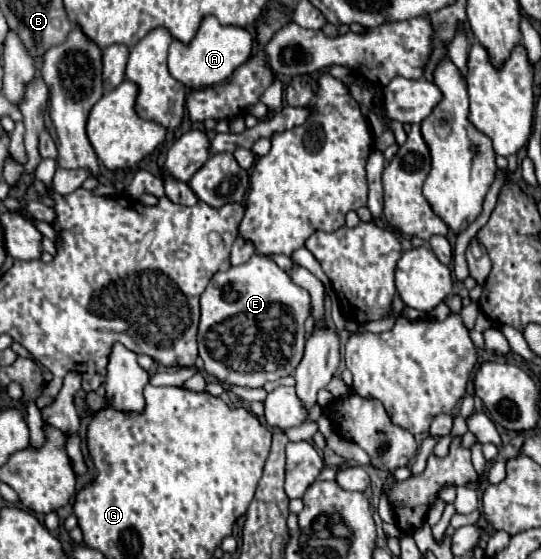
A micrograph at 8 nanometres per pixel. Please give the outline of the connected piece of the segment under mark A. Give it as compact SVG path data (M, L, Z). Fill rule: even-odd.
M206 17L190 45L172 41L168 55L170 75L188 89L204 89L226 83L230 75L252 55L252 35L242 27L224 27L216 17Z

